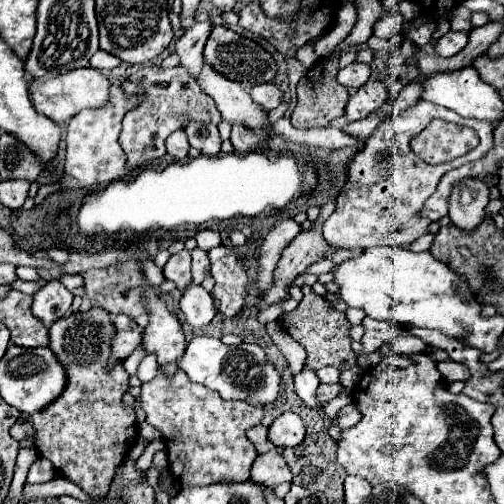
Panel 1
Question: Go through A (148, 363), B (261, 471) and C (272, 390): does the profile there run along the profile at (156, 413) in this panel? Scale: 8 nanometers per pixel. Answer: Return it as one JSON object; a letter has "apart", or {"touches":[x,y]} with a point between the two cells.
{"A":{"touches":[152,379]},"B":{"touches":[252,465]},"C":{"touches":[217,392]}}

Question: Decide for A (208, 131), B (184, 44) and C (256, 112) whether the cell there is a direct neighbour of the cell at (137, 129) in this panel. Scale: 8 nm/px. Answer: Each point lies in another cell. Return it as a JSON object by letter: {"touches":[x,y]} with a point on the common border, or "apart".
{"A":{"touches":[200,122]},"B":{"touches":[188,73]},"C":{"touches":[210,98]}}

